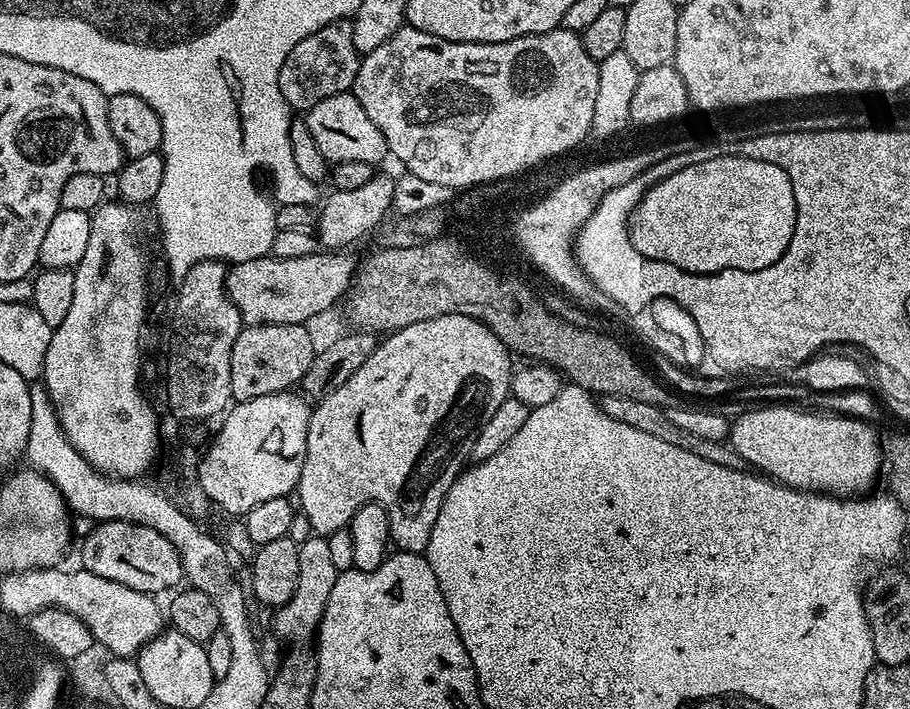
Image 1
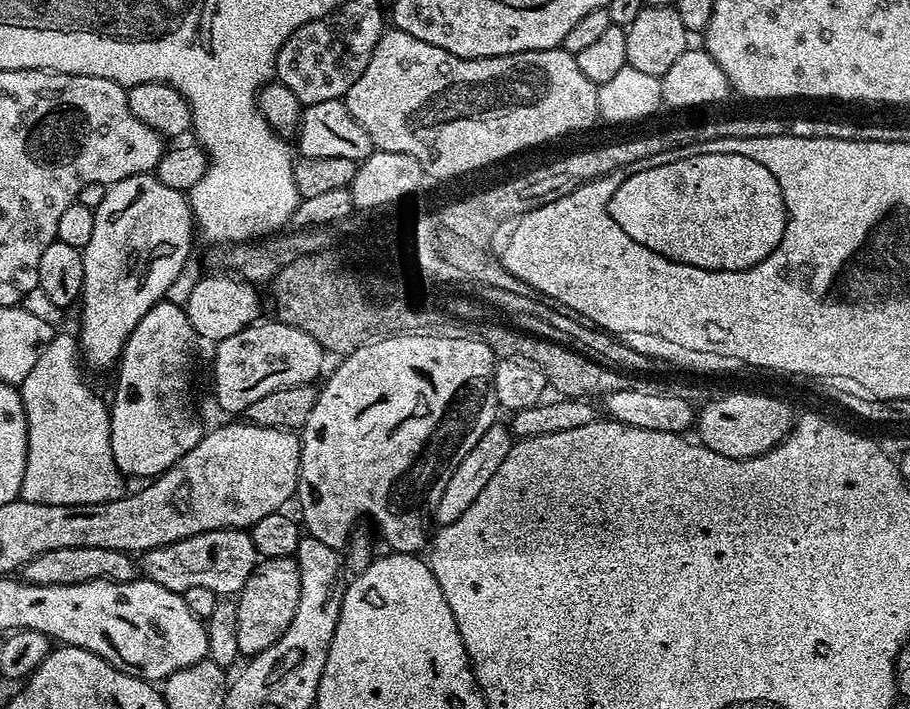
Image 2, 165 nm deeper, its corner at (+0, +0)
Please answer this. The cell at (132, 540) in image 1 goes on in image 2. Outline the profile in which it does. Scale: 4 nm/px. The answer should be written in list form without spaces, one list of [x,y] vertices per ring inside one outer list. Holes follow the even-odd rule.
[[[215,528],[187,536],[178,542],[152,548],[138,560],[143,575],[158,582],[158,586],[166,586],[166,590],[183,594],[194,586],[206,586],[206,590],[214,590],[217,598],[232,598],[239,594],[257,563],[254,542],[243,528]]]

